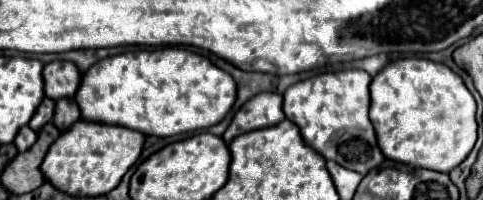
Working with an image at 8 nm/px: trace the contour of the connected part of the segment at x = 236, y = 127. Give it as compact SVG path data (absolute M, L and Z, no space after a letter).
M260 92L258 96L250 98L232 118L228 130L222 134L222 138L232 142L238 134L258 130L258 128L268 128L276 126L282 122L286 116L282 112L282 96L276 92Z

